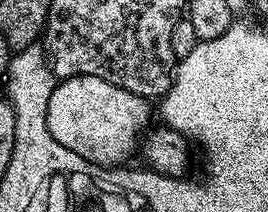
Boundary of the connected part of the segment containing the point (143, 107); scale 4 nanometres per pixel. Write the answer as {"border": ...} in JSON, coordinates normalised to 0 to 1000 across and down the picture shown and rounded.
{"border":[[[272,358],[205,392],[187,458],[172,472],[168,618],[224,689],[239,689],[269,726],[313,745],[332,774],[369,783],[455,783],[474,769],[485,731],[504,731],[522,632],[549,618],[560,566],[563,476],[541,453],[511,453],[418,387],[388,387],[388,368],[354,358]]]}

